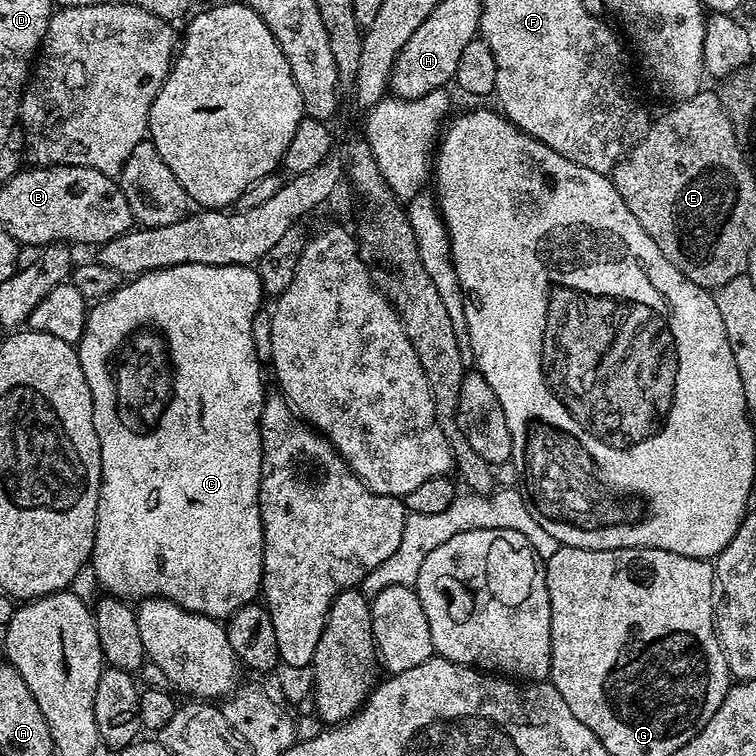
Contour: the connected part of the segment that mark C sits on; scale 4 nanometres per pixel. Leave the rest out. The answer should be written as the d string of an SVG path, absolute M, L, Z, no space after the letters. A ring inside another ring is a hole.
M172 265L169 268L154 269L142 272L135 278L121 284L114 294L104 300L97 300L88 309L88 318L84 321L84 332L80 335L78 351L82 362L82 374L86 374L86 386L90 386L90 398L94 410L94 430L98 434L100 443L100 457L102 458L102 474L100 475L100 497L98 498L98 514L96 515L96 533L92 547L92 564L97 574L99 587L109 596L117 597L129 602L139 602L145 598L159 598L172 600L191 612L209 616L211 620L227 621L239 608L253 603L261 595L264 582L264 531L260 517L260 475L262 474L262 438L260 437L260 415L264 409L266 391L264 380L260 377L260 364L256 361L256 340L252 337L252 327L256 324L256 311L260 308L260 300L264 296L264 287L260 284L260 274L255 267L249 265Z

